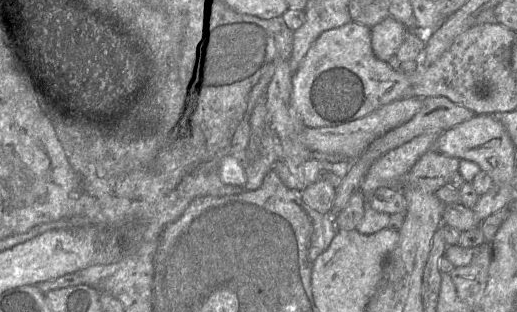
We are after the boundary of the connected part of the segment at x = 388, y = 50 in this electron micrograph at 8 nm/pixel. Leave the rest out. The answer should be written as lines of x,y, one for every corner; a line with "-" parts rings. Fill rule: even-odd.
392,16
371,28
372,49
375,56
388,62
396,55
409,29

